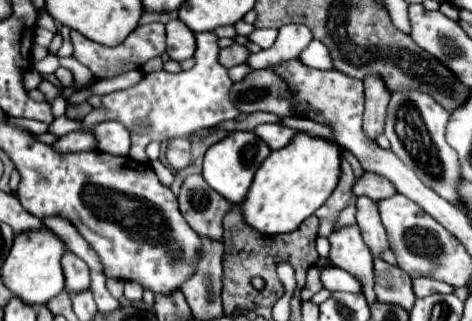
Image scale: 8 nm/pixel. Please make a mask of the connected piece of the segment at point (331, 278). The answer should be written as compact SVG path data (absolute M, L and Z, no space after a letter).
M328 268L322 272L322 284L324 288L332 290L332 292L362 292L362 282L358 282L354 276L346 274L346 270L342 268Z

